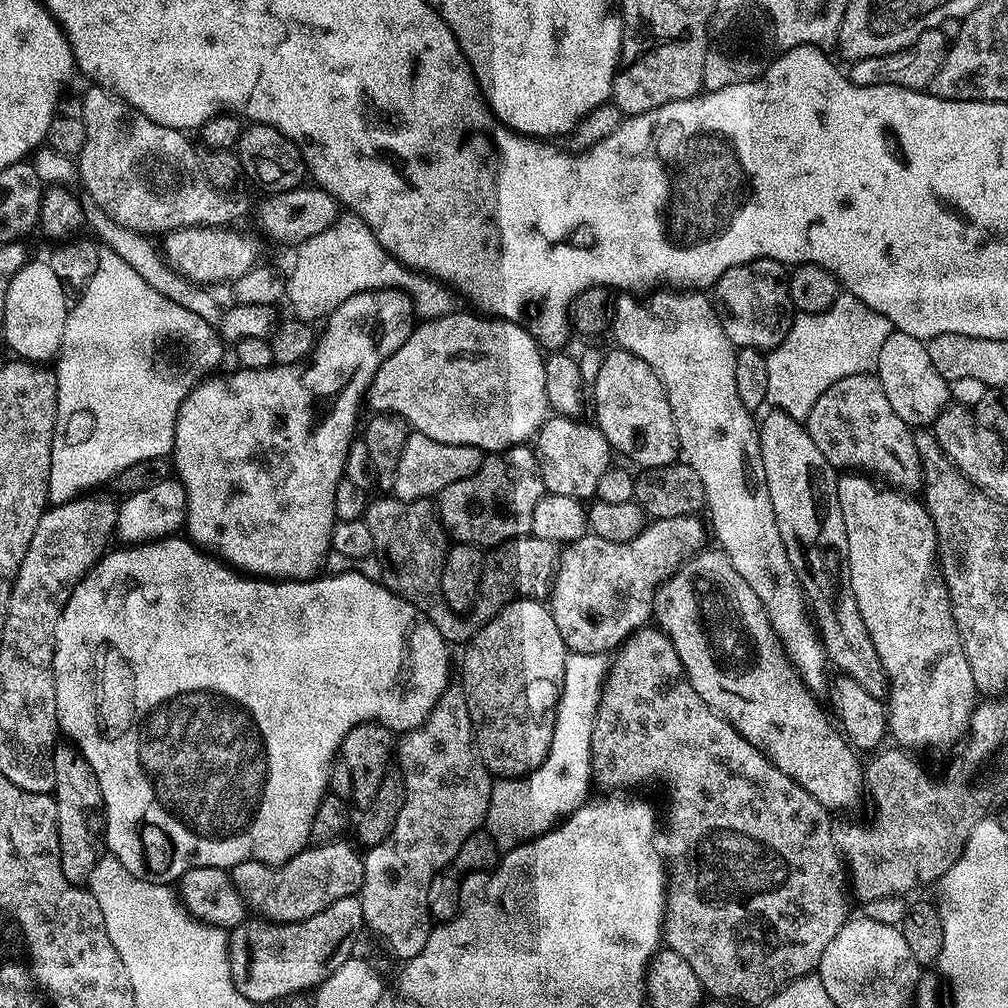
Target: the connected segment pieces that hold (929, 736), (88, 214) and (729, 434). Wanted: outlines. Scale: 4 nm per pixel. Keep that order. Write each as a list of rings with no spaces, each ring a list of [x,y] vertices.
[[[868,474],[841,475],[836,481],[836,493],[838,506],[842,506],[842,522],[846,522],[848,581],[856,595],[862,622],[866,622],[874,650],[878,650],[878,658],[888,675],[886,702],[890,707],[891,739],[908,750],[924,748],[927,744],[944,744],[972,719],[978,693],[954,622],[948,588],[937,564],[934,522],[923,503],[912,497],[915,495],[885,486]]]
[[[85,203],[83,209],[87,227],[90,226],[96,231],[97,237],[95,236],[95,239],[103,247],[114,250],[114,254],[118,254],[118,258],[126,258],[126,262],[130,262],[131,268],[147,284],[154,286],[154,290],[158,290],[158,294],[170,298],[170,302],[178,302],[178,306],[186,306],[186,310],[194,310],[194,314],[198,314],[198,318],[202,318],[213,326],[219,326],[222,320],[226,318],[226,314],[232,309],[234,303],[231,283],[194,284],[191,280],[185,279],[184,276],[179,276],[172,268],[168,267],[157,247],[155,250],[151,242],[148,241],[151,239],[147,235],[124,228],[118,222],[114,222],[114,218],[110,218],[110,214],[106,214],[106,210],[102,210],[94,203]]]
[[[668,290],[672,292],[656,292],[653,294],[653,296],[648,296],[645,298],[645,300],[639,300],[639,295],[636,294],[620,294],[617,296],[620,296],[611,301],[610,304],[610,333],[612,332],[612,336],[614,339],[616,339],[615,343],[619,345],[621,348],[625,348],[630,354],[634,354],[638,358],[642,358],[642,362],[646,362],[646,366],[650,366],[650,370],[654,370],[654,374],[658,374],[658,382],[662,382],[662,386],[666,390],[666,398],[670,402],[670,414],[674,414],[674,430],[676,431],[676,437],[678,438],[678,442],[680,443],[680,452],[682,453],[683,459],[686,461],[688,465],[692,467],[694,470],[694,474],[698,474],[698,478],[702,478],[702,486],[704,487],[704,502],[706,505],[706,512],[709,512],[710,515],[712,515],[712,524],[710,520],[710,528],[712,531],[712,528],[714,531],[716,531],[716,540],[719,545],[719,547],[725,552],[728,557],[730,558],[730,562],[732,563],[733,560],[736,560],[736,562],[733,564],[734,570],[737,570],[737,568],[740,568],[740,571],[738,574],[741,574],[741,572],[744,572],[745,576],[748,576],[748,582],[752,580],[750,583],[750,590],[754,590],[754,594],[760,592],[758,595],[758,598],[760,600],[806,600],[804,589],[801,588],[800,583],[798,582],[798,578],[796,577],[796,571],[794,570],[794,566],[791,566],[788,568],[790,564],[790,558],[786,554],[786,546],[782,542],[782,534],[778,530],[778,522],[774,518],[774,506],[770,502],[770,490],[766,486],[766,470],[762,466],[762,450],[760,449],[760,430],[757,424],[757,421],[754,419],[752,421],[753,413],[746,407],[742,406],[742,398],[738,398],[738,381],[734,378],[734,358],[736,357],[736,345],[732,344],[730,342],[730,338],[726,338],[726,330],[722,330],[722,322],[720,321],[720,315],[717,314],[716,309],[714,307],[713,301],[711,299],[708,300],[703,291],[700,290]]]

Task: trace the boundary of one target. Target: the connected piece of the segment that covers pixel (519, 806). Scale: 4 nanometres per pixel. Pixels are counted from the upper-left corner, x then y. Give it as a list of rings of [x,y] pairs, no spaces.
[[[569,651],[564,657],[564,681],[556,707],[554,738],[542,766],[526,776],[500,778],[493,783],[486,831],[497,848],[507,850],[531,842],[535,836],[555,828],[589,799],[588,783],[591,785],[594,780],[592,735],[609,669],[609,661],[601,653]]]

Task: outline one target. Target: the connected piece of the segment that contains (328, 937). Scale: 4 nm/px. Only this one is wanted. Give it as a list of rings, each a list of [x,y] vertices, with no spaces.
[[[359,895],[338,898],[326,910],[314,914],[314,918],[306,918],[302,922],[290,922],[289,924],[275,924],[272,920],[263,918],[249,918],[231,929],[228,938],[228,957],[232,977],[238,986],[238,990],[247,998],[253,1006],[260,1004],[272,1004],[275,1000],[287,1001],[304,991],[315,990],[320,987],[342,962],[353,959],[356,948],[356,939],[360,931],[365,931],[364,915],[362,914],[362,902]]]

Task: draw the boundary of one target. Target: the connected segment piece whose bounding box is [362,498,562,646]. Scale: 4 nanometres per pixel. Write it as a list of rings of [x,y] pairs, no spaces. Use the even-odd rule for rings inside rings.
[[[374,499],[367,505],[362,519],[370,526],[378,557],[379,579],[396,592],[412,608],[416,608],[449,645],[467,645],[487,620],[492,620],[507,604],[521,598],[543,601],[551,593],[556,570],[560,567],[561,545],[531,534],[517,536],[499,544],[490,556],[490,567],[480,577],[480,590],[474,605],[474,614],[461,618],[450,611],[442,598],[440,579],[444,560],[448,557],[450,536],[440,521],[437,505],[427,500]],[[384,567],[384,569],[382,569]]]

